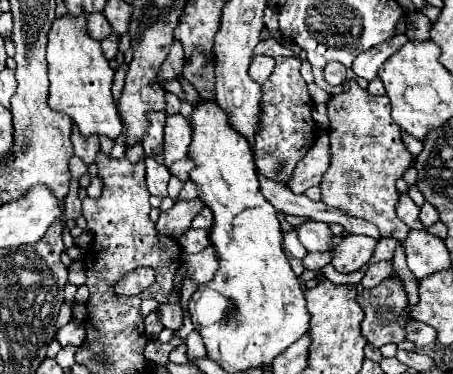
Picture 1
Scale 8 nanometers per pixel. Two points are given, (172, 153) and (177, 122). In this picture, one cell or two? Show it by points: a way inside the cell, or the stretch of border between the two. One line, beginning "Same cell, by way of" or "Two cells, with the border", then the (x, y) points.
Same cell, by way of (177, 140)

